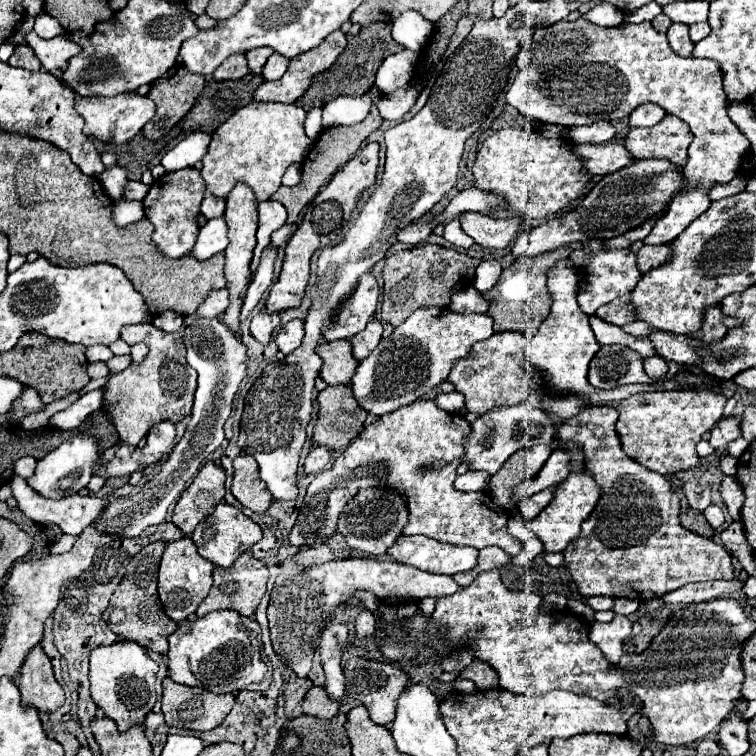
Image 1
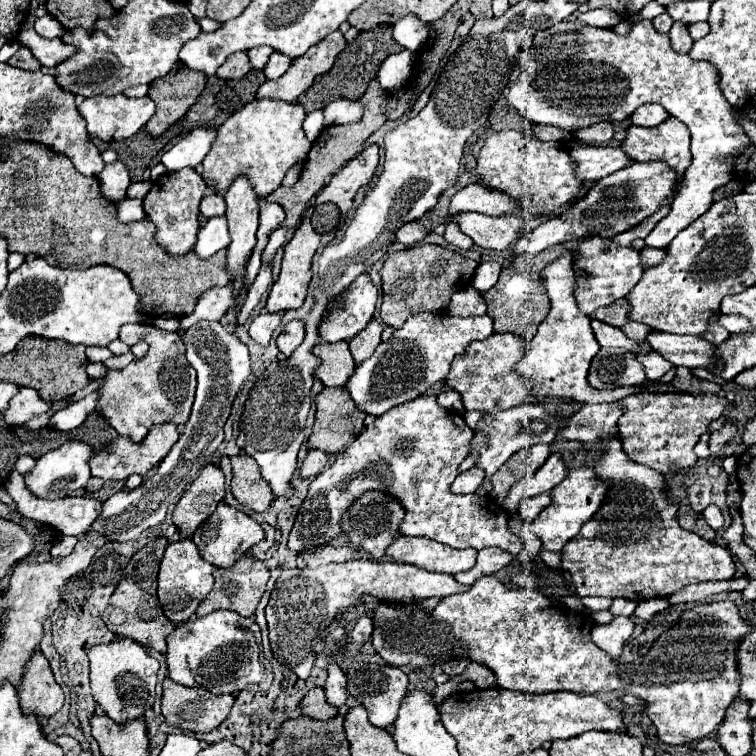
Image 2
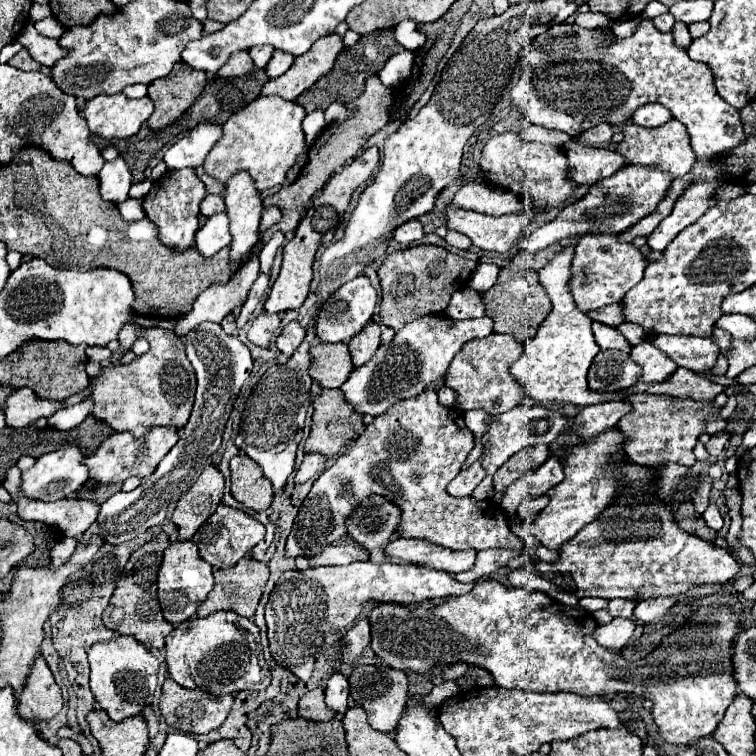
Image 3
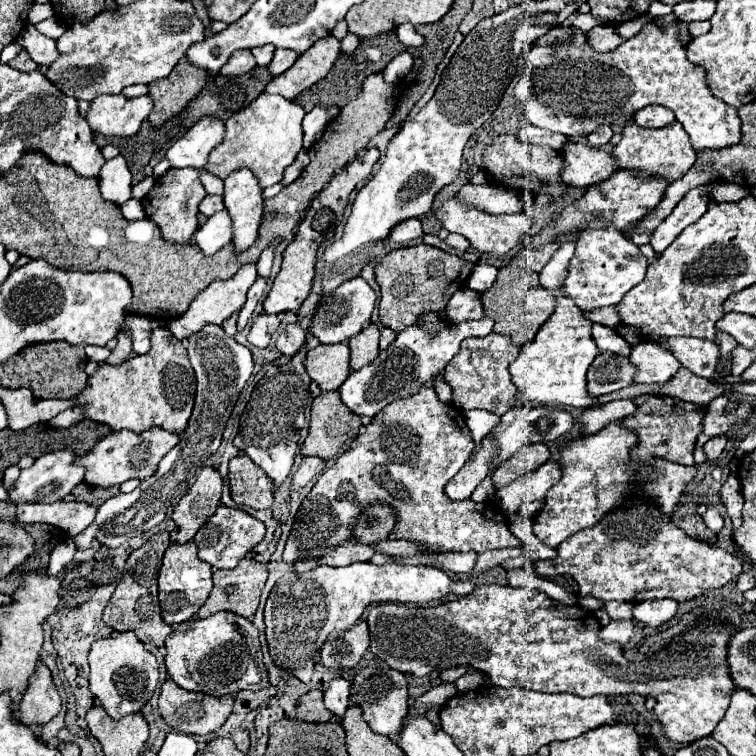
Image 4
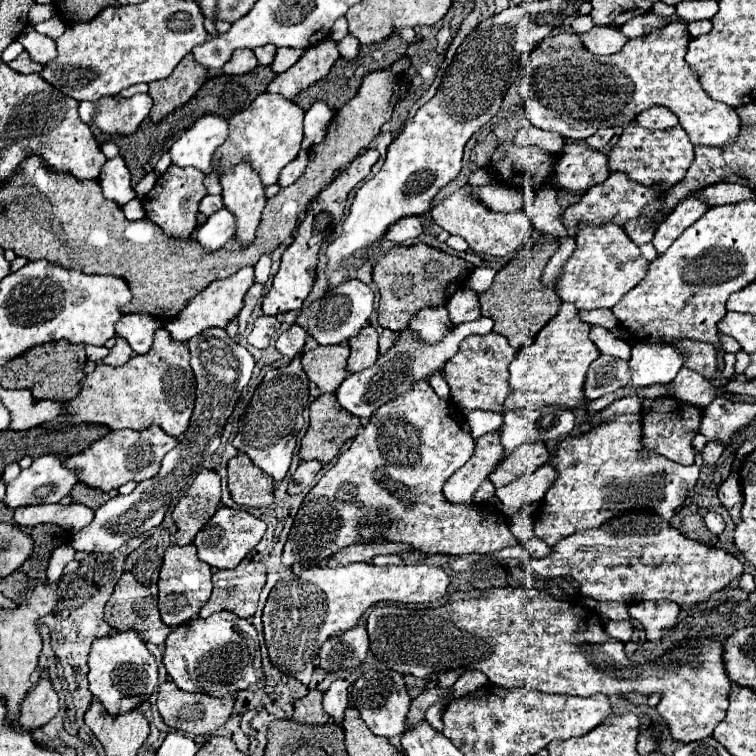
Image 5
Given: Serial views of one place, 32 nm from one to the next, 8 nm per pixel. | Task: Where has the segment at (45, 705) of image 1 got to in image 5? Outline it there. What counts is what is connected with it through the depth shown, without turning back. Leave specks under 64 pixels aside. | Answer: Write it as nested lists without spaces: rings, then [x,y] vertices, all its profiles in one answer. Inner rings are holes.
[[[40,676],[40,680],[36,680],[32,692],[26,696],[22,704],[22,712],[18,716],[18,728],[28,732],[42,728],[52,716],[56,716],[56,712],[58,712],[58,696],[48,676]]]

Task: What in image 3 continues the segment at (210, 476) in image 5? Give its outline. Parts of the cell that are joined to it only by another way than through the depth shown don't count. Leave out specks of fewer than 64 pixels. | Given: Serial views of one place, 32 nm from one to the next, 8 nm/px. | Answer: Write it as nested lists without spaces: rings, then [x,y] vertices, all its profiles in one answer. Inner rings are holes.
[[[206,466],[192,488],[178,500],[172,522],[178,526],[178,540],[190,540],[196,530],[216,512],[224,492],[224,478],[216,466]]]

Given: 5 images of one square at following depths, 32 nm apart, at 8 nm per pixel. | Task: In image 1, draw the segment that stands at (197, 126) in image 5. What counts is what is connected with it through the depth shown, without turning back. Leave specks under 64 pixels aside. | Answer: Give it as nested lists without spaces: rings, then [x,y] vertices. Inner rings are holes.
[[[202,130],[192,132],[188,138],[178,142],[170,152],[164,154],[162,166],[168,172],[196,166],[196,162],[200,162],[204,158],[204,154],[208,152],[210,140],[212,140],[212,134],[208,134],[208,132],[202,132]]]

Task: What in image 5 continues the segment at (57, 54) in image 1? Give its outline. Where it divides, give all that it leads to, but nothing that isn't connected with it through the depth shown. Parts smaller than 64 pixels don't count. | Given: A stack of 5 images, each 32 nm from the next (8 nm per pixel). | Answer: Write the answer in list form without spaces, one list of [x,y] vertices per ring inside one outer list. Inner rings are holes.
[[[30,26],[24,28],[24,32],[20,34],[18,38],[22,42],[22,46],[26,48],[26,52],[30,54],[30,58],[34,62],[40,62],[40,64],[46,64],[50,60],[56,58],[56,44],[52,38],[48,36],[42,36],[38,32],[34,32]]]

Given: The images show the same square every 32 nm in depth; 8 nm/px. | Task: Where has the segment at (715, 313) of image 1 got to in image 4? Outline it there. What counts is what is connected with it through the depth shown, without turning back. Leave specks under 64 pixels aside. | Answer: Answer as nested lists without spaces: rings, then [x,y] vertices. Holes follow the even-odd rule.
[[[718,332],[718,334],[716,334],[716,344],[720,346],[720,352],[722,352],[722,354],[728,354],[728,352],[732,352],[732,350],[738,346],[738,342],[736,342],[732,336],[724,334],[724,332]]]

